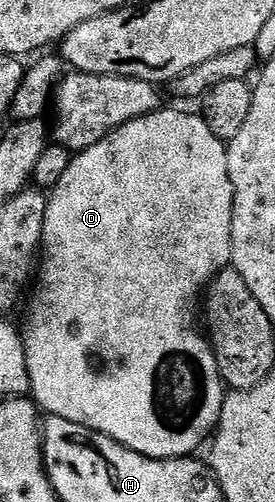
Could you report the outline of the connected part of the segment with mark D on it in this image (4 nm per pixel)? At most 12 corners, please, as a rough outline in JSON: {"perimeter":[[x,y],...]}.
{"perimeter":[[163,108],[49,191],[39,411],[149,458],[218,429],[197,334],[227,143]]}

